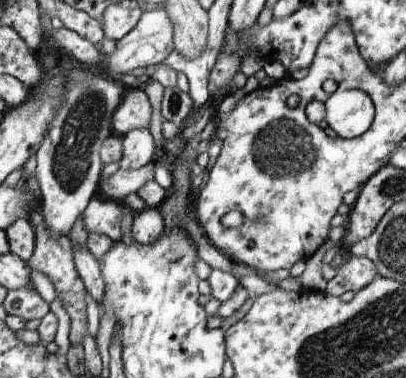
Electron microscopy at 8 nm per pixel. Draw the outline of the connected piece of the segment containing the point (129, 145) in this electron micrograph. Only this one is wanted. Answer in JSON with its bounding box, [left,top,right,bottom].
[118,128,156,170]

